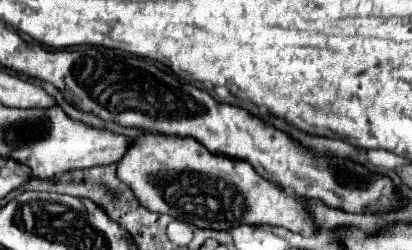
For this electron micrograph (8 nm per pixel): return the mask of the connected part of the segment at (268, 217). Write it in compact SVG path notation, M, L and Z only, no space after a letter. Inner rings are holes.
M141 132L139 136L133 138L133 144L127 148L123 158L117 162L117 178L125 182L137 202L151 212L161 212L169 214L171 218L183 220L187 224L193 224L197 228L213 228L213 230L227 230L237 224L273 224L273 226L283 226L293 232L301 234L311 234L313 232L313 222L309 220L303 204L287 196L275 186L273 182L261 178L251 164L229 158L229 156L217 156L211 154L203 144L189 136L167 136L167 134L151 134L151 132Z

